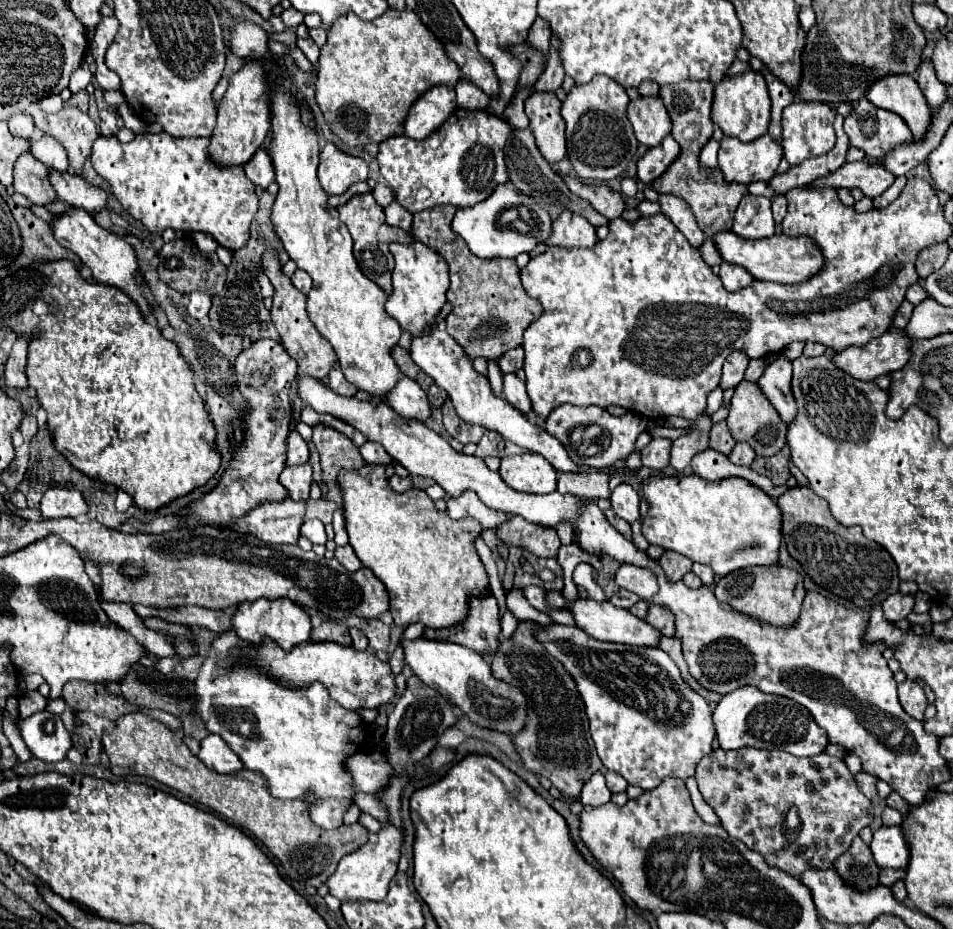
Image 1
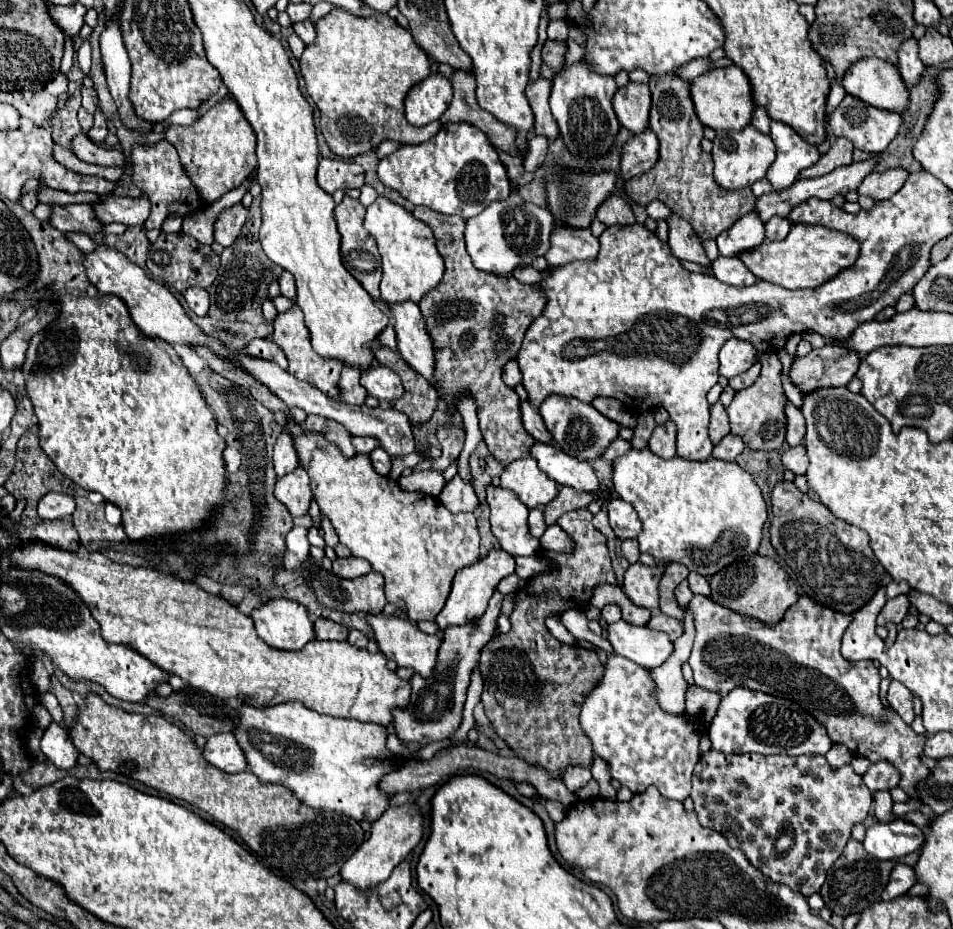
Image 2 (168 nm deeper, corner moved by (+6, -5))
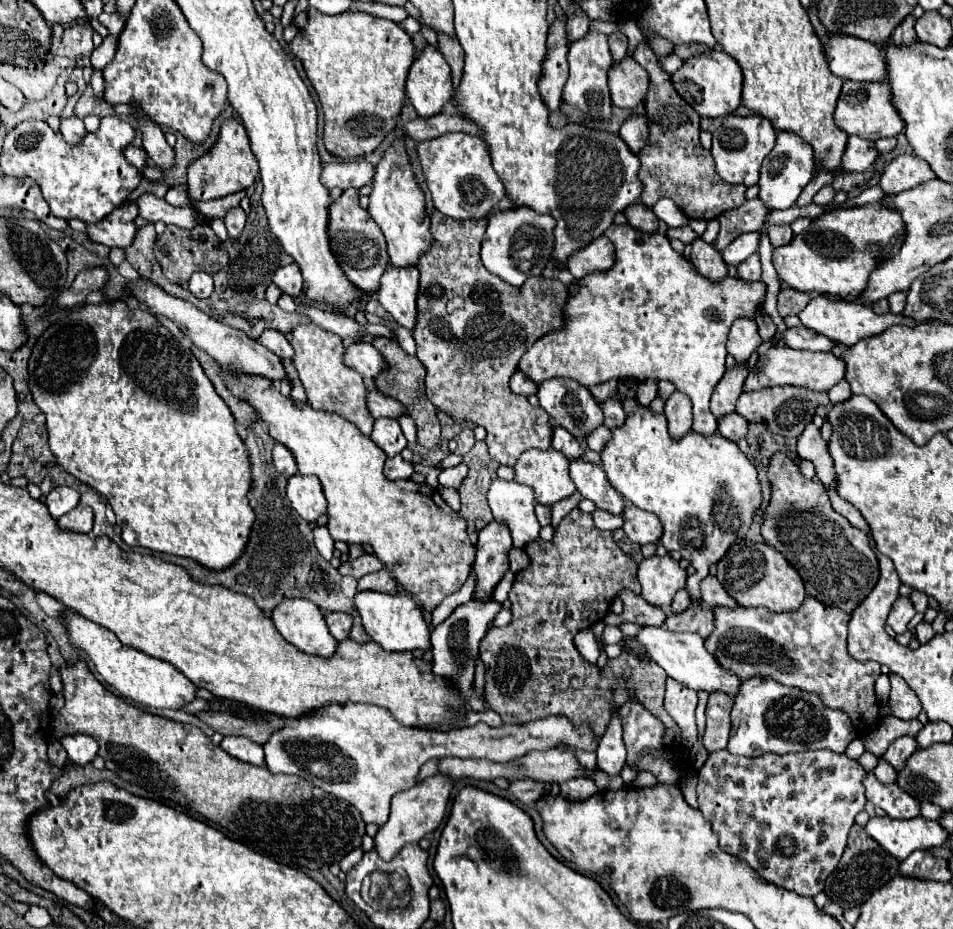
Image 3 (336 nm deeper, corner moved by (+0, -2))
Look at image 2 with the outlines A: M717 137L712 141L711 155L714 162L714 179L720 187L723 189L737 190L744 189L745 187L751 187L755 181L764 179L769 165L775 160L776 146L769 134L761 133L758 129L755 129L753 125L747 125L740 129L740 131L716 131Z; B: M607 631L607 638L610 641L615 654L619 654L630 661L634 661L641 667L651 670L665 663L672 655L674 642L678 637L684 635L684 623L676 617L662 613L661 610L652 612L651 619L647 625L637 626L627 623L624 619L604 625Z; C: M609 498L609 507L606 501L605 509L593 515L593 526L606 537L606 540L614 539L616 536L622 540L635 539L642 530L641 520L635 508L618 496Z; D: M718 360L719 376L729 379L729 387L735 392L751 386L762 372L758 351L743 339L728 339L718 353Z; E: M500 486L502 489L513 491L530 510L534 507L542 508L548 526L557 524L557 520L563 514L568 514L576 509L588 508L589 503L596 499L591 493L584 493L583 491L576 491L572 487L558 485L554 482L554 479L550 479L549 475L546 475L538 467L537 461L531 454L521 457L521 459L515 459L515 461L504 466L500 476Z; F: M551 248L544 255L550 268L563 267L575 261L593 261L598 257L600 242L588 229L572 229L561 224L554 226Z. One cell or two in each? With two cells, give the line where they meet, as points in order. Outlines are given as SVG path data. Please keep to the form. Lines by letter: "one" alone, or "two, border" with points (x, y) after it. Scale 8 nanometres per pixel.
A: one
B: two, border (646, 626), (664, 632), (673, 642)
C: two, border (605, 509), (608, 523), (615, 536)
D: two, border (758, 360), (746, 370), (729, 379)
E: two, border (560, 486), (556, 495), (543, 509)
F: one

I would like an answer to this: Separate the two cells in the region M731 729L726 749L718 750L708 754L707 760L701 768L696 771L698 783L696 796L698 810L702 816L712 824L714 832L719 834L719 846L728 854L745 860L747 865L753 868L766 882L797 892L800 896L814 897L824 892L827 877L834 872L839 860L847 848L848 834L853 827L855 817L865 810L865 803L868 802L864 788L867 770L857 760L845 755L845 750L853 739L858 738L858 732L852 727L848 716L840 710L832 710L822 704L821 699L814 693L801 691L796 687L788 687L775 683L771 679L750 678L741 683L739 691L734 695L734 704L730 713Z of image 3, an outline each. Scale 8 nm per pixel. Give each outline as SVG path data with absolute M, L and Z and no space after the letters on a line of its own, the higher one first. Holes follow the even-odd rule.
M750 678L741 683L739 691L734 695L734 704L730 713L731 729L727 751L731 755L756 757L767 753L789 754L802 751L831 750L839 754L845 753L849 743L858 738L858 732L852 727L848 716L840 710L832 710L822 704L814 693L801 691L796 687L788 687L775 683L771 679Z
M727 749L708 754L707 760L701 768L696 771L698 783L696 796L698 800L698 810L702 816L712 824L714 832L719 834L719 846L728 854L745 860L747 865L753 868L766 882L797 892L800 896L814 897L824 892L827 877L834 872L839 864L839 860L847 848L848 834L853 827L855 817L865 810L865 803L868 802L864 788L867 770L863 768L857 760L851 759L845 753L831 752L831 750L821 749L816 751L802 751L789 754L767 753L761 756L748 757L731 755Z

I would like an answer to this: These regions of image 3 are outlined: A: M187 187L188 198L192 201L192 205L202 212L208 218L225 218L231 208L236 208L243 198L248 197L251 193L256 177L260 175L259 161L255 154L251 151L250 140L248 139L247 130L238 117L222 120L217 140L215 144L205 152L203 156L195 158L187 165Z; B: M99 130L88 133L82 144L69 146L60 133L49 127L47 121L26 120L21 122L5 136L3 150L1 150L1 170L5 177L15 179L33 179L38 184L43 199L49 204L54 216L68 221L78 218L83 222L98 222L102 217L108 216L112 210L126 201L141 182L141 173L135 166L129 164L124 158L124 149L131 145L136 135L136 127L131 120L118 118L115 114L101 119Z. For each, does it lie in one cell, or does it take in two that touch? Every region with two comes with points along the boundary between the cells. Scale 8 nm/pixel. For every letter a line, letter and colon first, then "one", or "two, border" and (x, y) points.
A: two, border (250, 190), (246, 188), (202, 202), (192, 201)
B: one

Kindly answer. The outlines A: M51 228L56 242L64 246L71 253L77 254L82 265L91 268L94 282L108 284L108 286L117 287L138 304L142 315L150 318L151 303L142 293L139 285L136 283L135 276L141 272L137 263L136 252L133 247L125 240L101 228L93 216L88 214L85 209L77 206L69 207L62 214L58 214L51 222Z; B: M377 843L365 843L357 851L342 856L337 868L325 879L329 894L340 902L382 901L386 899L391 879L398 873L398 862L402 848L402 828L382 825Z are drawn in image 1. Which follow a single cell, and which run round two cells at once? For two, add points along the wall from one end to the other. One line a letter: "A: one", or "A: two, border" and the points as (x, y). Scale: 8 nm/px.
A: one
B: one

